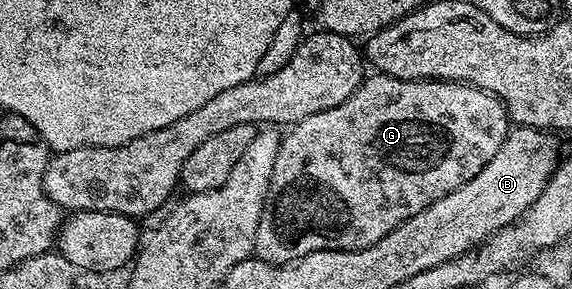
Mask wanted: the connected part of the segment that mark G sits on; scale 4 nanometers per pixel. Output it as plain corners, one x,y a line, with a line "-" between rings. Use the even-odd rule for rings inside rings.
366,75
362,79
361,85
355,90
355,94
351,94
351,98
347,98
347,102
331,110
311,114
311,118
303,118
284,133
279,154
275,158
275,170
271,170
271,186
267,190
263,214
259,218
259,230
253,247
256,259
266,260
269,264
290,264
292,260
312,252
323,250
350,252
375,246
375,242
391,234
391,230
395,230
404,220
410,220
451,190
475,178
475,174
479,174
479,170
483,170
483,166
491,162
495,150
503,146
511,127
509,113
506,112
504,104
485,89
455,80
400,80
394,76
372,75

